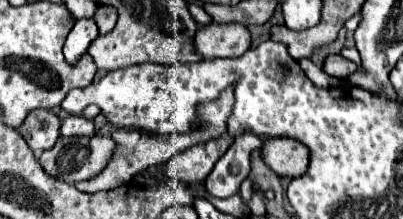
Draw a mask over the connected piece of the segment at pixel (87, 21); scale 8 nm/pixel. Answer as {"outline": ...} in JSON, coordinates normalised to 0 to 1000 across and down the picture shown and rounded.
{"outline":[[[199,82],[189,91],[184,128],[174,137],[164,192],[159,192],[159,256],[169,283],[189,283],[203,247],[213,247],[213,219],[223,192],[243,164],[243,119],[228,82]]]}

